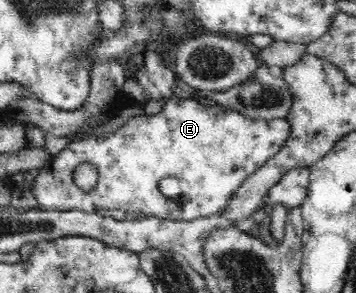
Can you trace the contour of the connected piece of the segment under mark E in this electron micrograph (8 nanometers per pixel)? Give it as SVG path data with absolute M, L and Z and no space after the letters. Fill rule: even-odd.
M176 94L168 98L161 111L155 115L134 116L113 133L70 142L58 155L34 173L35 178L30 190L36 197L36 209L42 211L78 210L92 213L98 209L120 209L128 213L142 213L144 217L192 221L221 212L233 198L233 193L282 149L290 133L291 124L286 119L252 119L218 103ZM84 162L94 164L99 173L96 187L90 193L80 190L72 180L74 169ZM164 177L176 177L180 181L182 186L180 199L170 199L162 195L158 183Z

